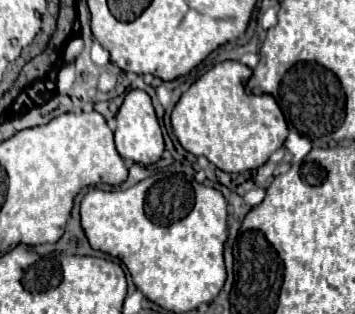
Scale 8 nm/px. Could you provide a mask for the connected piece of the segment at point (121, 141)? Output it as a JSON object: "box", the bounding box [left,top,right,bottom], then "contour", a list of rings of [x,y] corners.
{"box":[116,90,164,166],"contour":[[[130,90],[116,114],[116,150],[124,160],[132,160],[140,166],[150,166],[160,160],[164,152],[164,140],[160,132],[160,124],[156,120],[150,96],[142,90]]]}

